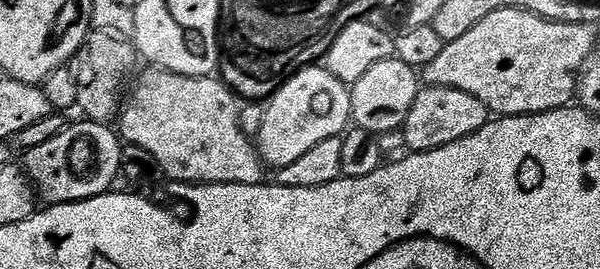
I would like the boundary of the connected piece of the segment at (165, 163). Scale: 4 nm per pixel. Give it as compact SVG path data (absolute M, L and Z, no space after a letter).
M149 70L153 72L145 72L141 76L141 81L137 84L137 89L128 96L124 101L123 107L119 112L119 121L121 120L121 128L119 127L119 136L125 144L134 144L143 150L147 150L147 154L151 154L151 158L157 164L158 169L162 173L166 172L170 176L170 181L179 184L260 184L266 179L266 169L257 150L254 141L247 133L241 129L241 112L237 108L238 99L233 90L229 88L224 81L214 78L213 76L184 76L183 74L175 74L164 70Z

